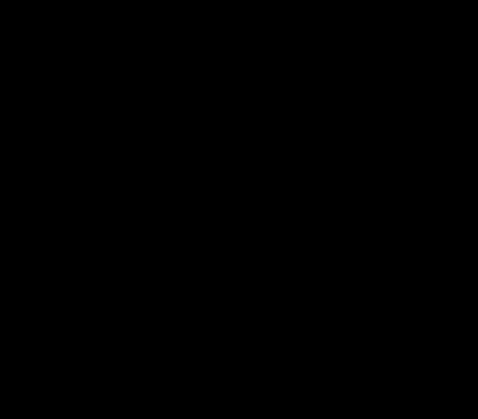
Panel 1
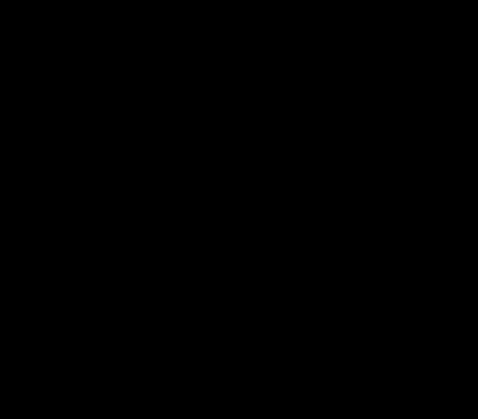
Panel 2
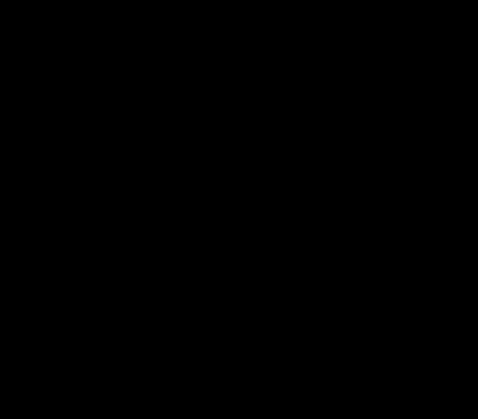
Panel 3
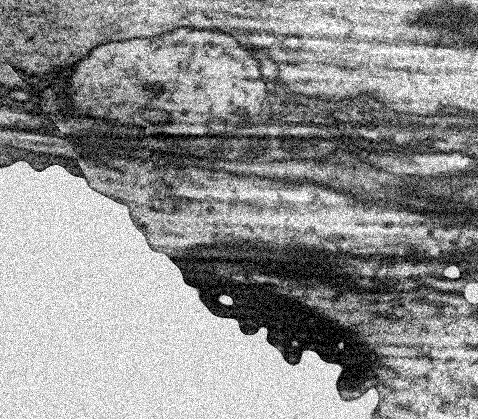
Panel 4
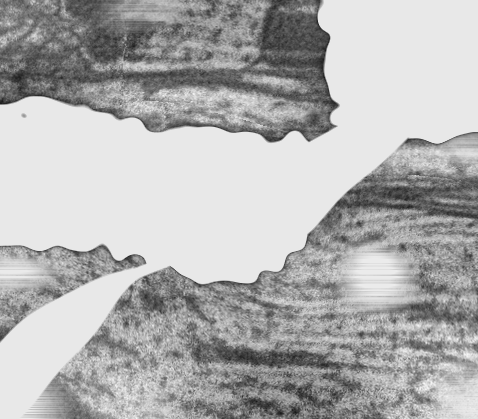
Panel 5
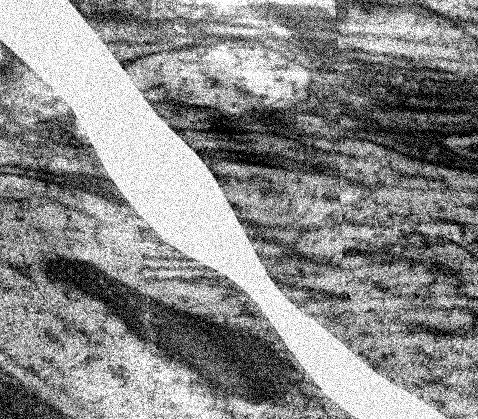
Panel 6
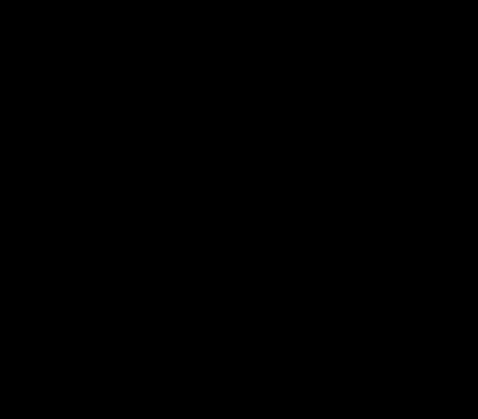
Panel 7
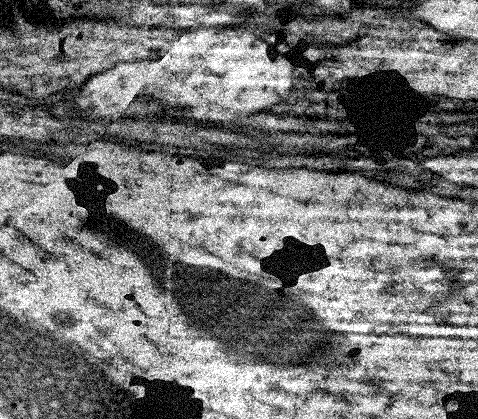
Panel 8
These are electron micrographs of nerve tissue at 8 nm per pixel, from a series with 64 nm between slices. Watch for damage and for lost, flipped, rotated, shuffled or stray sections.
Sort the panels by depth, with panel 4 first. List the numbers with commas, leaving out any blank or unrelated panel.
4, 8, 6, 5

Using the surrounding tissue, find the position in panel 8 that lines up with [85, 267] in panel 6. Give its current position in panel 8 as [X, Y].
[110, 219]

